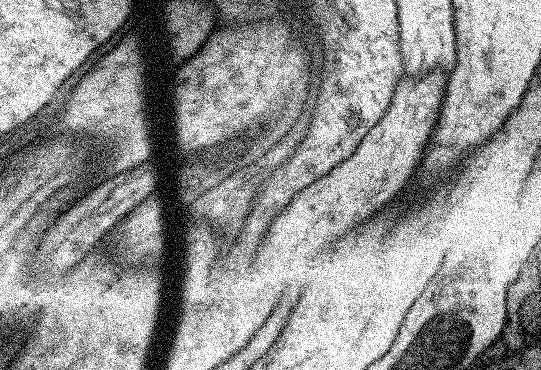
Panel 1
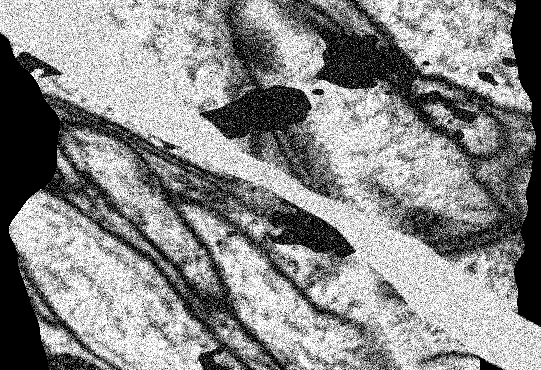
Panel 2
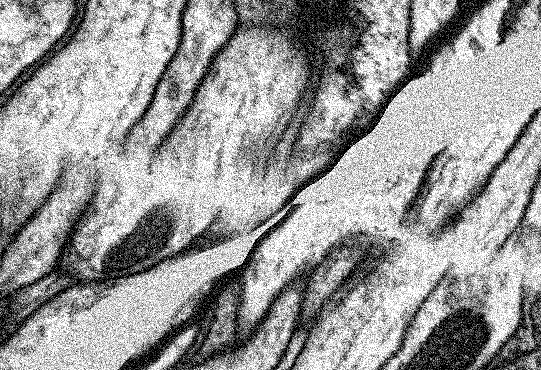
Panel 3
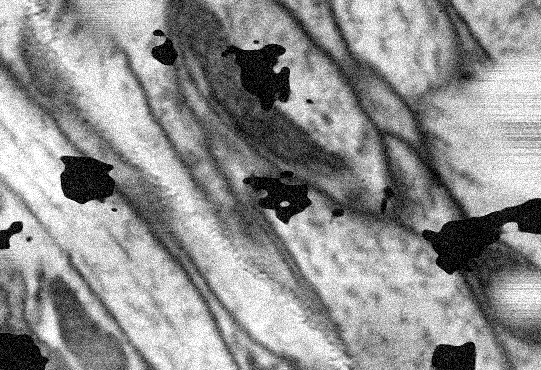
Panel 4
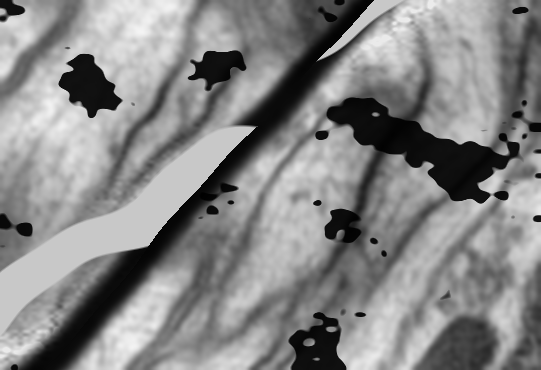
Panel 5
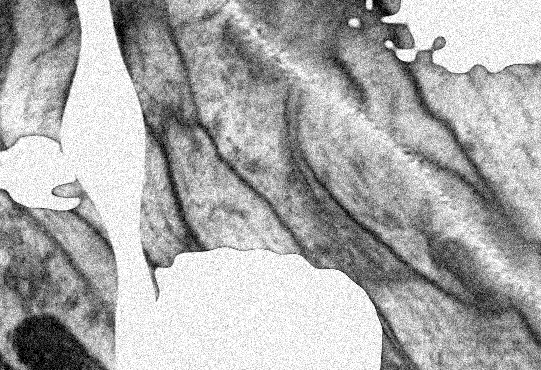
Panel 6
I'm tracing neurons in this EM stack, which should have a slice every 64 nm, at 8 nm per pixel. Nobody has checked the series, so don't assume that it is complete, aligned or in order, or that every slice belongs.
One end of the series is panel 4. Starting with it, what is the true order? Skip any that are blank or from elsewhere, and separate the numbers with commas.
4, 2, 1, 3, 5, 6

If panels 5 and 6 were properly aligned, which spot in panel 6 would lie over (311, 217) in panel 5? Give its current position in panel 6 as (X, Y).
(228, 229)

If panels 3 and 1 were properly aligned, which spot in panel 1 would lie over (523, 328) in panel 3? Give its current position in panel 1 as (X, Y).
(512, 333)

